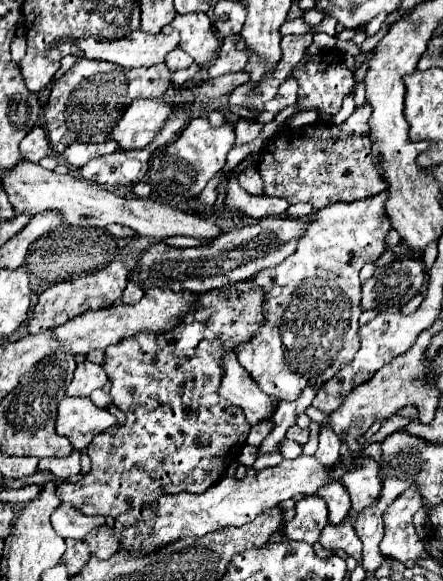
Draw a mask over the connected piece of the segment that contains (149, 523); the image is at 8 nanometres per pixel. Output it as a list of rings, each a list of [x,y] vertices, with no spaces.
[[[301,455],[293,461],[283,461],[271,469],[263,469],[263,471],[247,469],[247,477],[243,481],[237,481],[233,477],[223,477],[217,485],[213,485],[201,495],[193,495],[193,493],[161,495],[157,501],[147,502],[142,508],[132,509],[119,515],[115,519],[113,530],[121,535],[119,549],[131,550],[129,553],[133,555],[151,553],[181,537],[203,537],[223,527],[231,527],[231,525],[241,527],[253,521],[261,511],[275,507],[285,499],[293,499],[297,495],[315,495],[319,487],[337,481],[347,467],[349,467],[347,461],[339,461],[339,465],[331,473],[327,473],[315,457]]]

